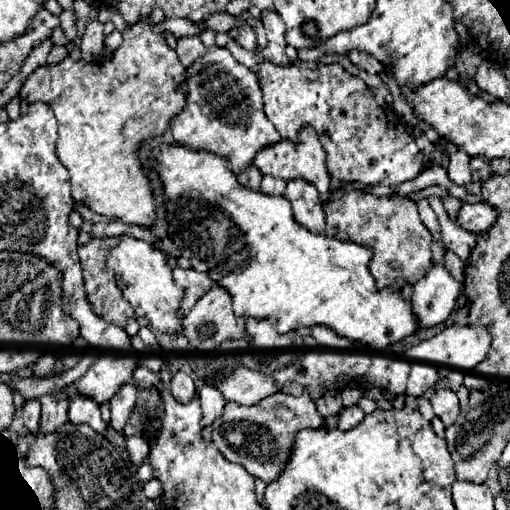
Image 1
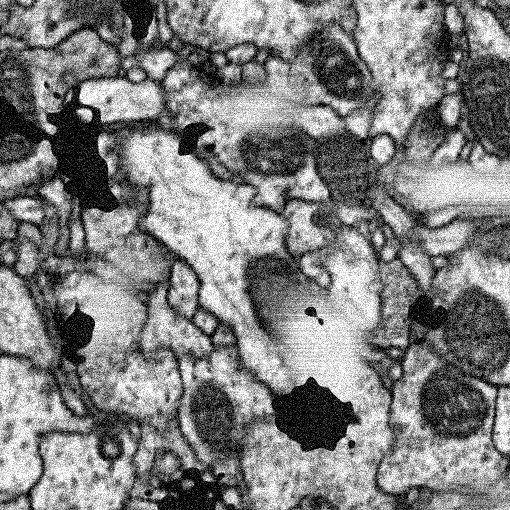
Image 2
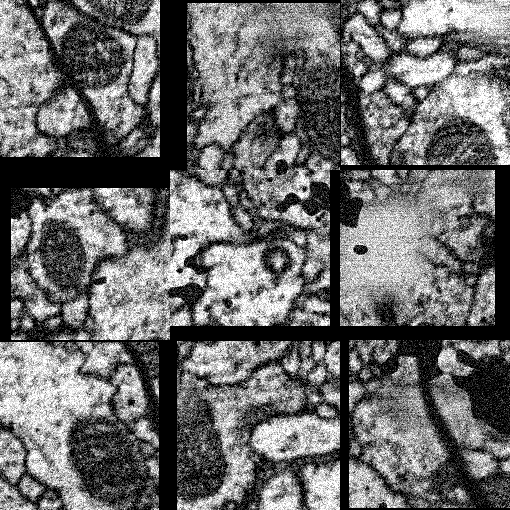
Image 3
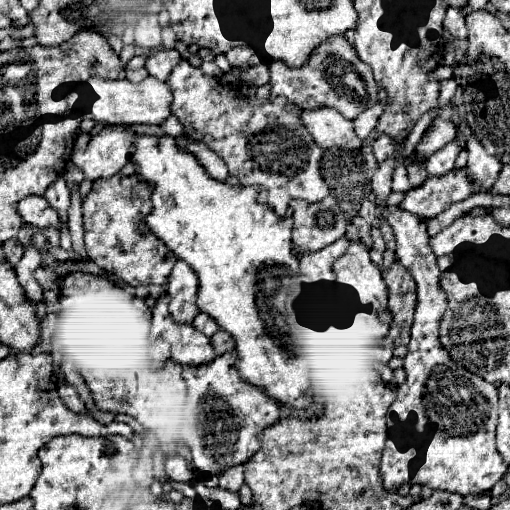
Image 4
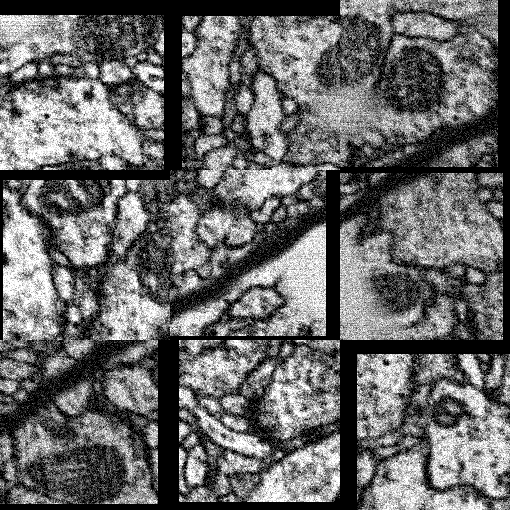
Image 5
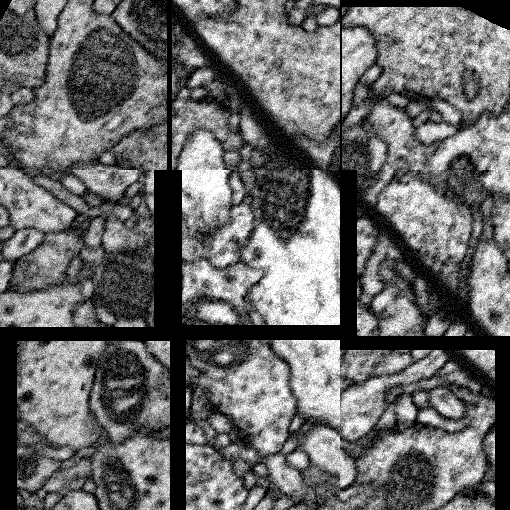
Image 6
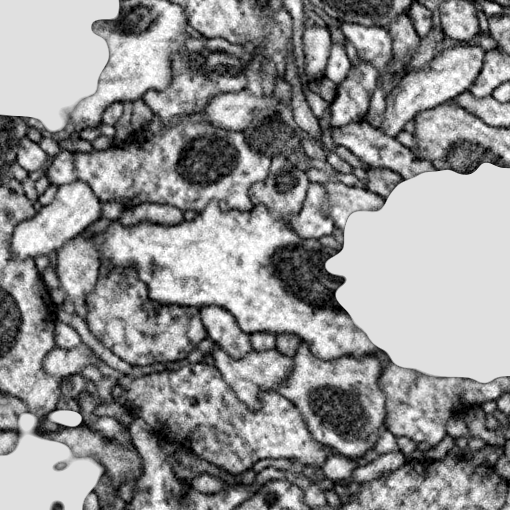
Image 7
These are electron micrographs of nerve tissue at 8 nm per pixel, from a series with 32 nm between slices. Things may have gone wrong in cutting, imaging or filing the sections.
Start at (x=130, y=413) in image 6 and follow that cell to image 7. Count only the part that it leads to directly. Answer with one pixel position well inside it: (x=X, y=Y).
(x=204, y=70)

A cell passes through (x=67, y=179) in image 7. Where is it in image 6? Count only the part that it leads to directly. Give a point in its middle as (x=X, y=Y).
(x=288, y=481)

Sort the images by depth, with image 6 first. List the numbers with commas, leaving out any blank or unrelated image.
6, 5, 3, 2, 1, 4, 7

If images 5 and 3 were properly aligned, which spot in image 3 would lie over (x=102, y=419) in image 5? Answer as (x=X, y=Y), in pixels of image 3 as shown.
(x=247, y=471)

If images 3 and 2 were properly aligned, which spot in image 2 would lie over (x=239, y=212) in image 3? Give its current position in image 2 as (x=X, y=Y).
(x=72, y=399)

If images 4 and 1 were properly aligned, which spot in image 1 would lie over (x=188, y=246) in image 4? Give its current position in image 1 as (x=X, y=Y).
(x=319, y=248)

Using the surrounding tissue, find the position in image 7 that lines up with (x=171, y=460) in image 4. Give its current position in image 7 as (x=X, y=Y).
(x=324, y=466)

